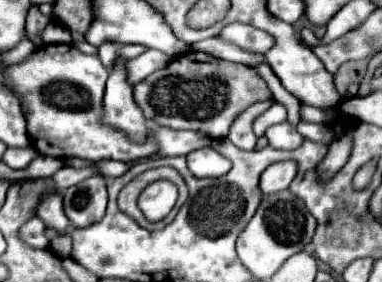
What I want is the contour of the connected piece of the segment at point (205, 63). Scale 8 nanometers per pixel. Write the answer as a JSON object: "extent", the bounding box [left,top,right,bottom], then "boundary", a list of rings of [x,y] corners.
{"extent":[134,53,272,139],"boundary":[[[186,53],[134,85],[134,101],[146,115],[170,129],[202,131],[210,139],[224,139],[234,119],[258,101],[270,101],[272,93],[256,69],[216,59],[208,53]]]}

